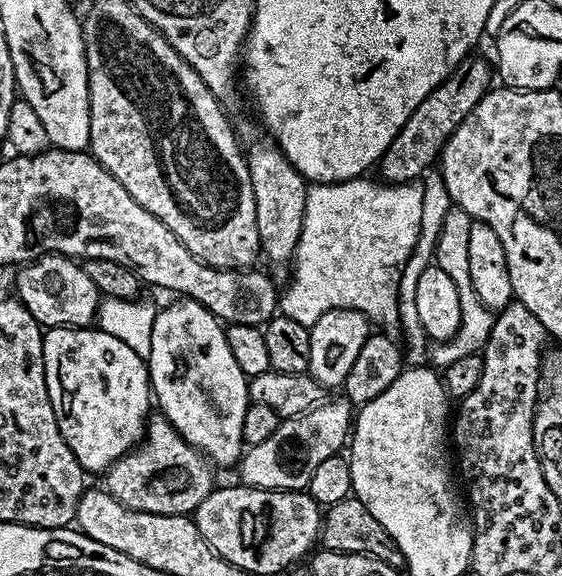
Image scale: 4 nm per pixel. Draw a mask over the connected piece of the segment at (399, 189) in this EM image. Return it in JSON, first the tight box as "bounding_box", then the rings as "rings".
{"bounding_box":[277,180,423,343],"rings":[[[362,180],[315,183],[308,188],[293,268],[286,282],[287,290],[282,290],[277,305],[282,316],[297,319],[297,323],[308,327],[334,309],[356,309],[376,326],[383,325],[382,332],[399,343],[403,341],[403,331],[398,317],[398,284],[421,231],[423,186],[419,181],[393,185]]]}

